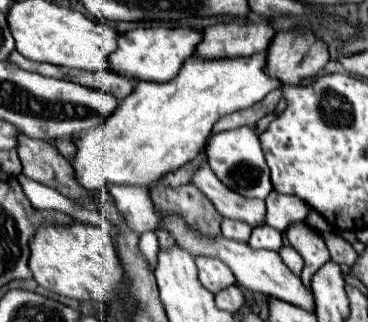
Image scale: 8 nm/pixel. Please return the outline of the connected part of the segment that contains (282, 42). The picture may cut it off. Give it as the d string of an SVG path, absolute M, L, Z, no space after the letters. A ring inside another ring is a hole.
M311 31L277 33L269 45L267 73L285 85L315 77L329 61L327 45Z

